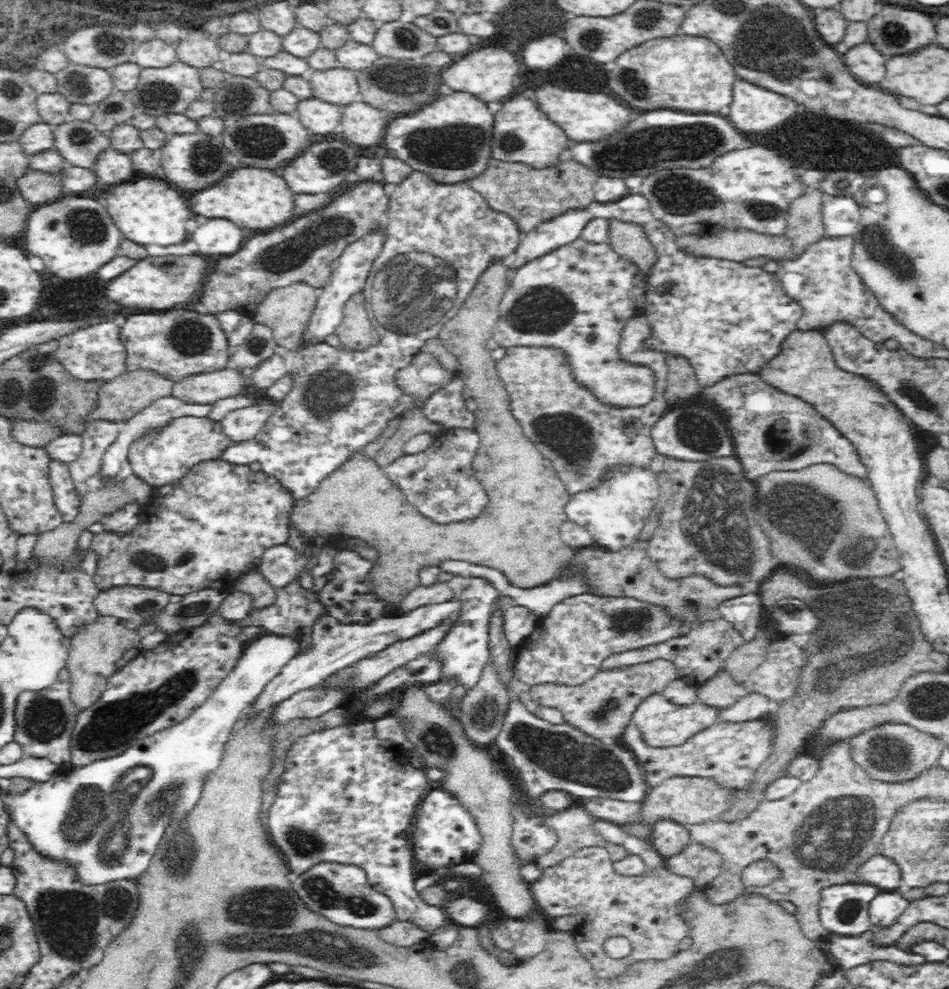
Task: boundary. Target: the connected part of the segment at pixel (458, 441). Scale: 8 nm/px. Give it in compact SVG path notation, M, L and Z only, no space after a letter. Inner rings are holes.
M451 429L438 434L430 450L425 449L416 455L404 454L384 467L384 472L403 492L414 510L433 525L472 522L488 508L488 494L473 473L473 458L480 445L480 434L474 429Z

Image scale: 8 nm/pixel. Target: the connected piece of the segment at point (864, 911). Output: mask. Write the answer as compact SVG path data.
M866 884L824 889L819 904L819 923L832 937L860 938L872 926L868 912L876 894L878 890Z

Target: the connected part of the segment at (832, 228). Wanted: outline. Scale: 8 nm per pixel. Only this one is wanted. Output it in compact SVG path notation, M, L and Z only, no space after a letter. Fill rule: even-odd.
M826 195L823 204L823 223L828 237L848 237L857 232L861 214L851 196Z

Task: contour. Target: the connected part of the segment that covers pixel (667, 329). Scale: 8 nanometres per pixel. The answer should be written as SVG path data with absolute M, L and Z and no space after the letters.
M627 193L618 202L610 202L608 206L612 208L614 218L642 229L644 240L648 241L654 254L645 274L648 291L645 293L642 315L648 321L648 334L640 342L642 349L660 353L667 360L688 361L699 385L707 387L728 374L756 373L760 366L764 366L764 362L768 362L768 358L780 350L780 342L788 333L797 329L797 322L803 317L803 307L786 294L776 273L719 258L686 256L678 249L676 236L669 226L652 214L649 200L641 193Z

